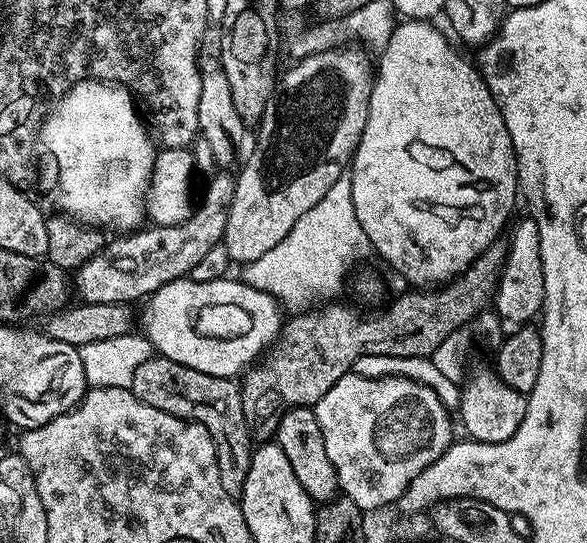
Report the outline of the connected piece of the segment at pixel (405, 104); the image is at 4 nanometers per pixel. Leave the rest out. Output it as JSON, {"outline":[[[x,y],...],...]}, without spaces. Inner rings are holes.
{"outline":[[[406,19],[399,22],[390,36],[381,44],[382,56],[376,59],[374,88],[368,105],[368,121],[360,137],[354,157],[348,167],[348,178],[352,185],[352,205],[356,209],[356,221],[368,237],[371,248],[395,271],[418,289],[430,289],[435,285],[445,285],[457,279],[462,272],[487,251],[493,243],[499,242],[502,226],[511,222],[510,214],[514,211],[514,202],[519,202],[518,158],[512,149],[512,137],[500,117],[500,109],[482,79],[482,72],[473,62],[470,63],[434,28],[435,24],[420,19]]]}

